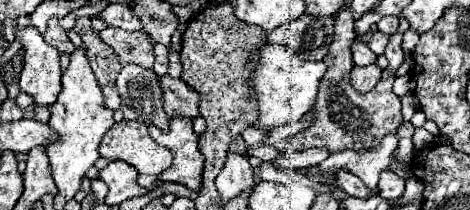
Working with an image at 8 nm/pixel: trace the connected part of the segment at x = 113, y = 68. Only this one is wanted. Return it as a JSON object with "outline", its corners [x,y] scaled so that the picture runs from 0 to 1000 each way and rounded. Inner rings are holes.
{"outline":[[[166,81],[157,148],[174,176],[191,319],[196,319],[196,338],[200,338],[213,414],[217,414],[217,443],[221,443],[221,500],[230,519],[247,529],[255,510],[255,462],[251,462],[251,433],[243,414],[243,386],[260,329],[247,252],[221,195],[213,195],[209,157],[196,148],[191,81]]]}

